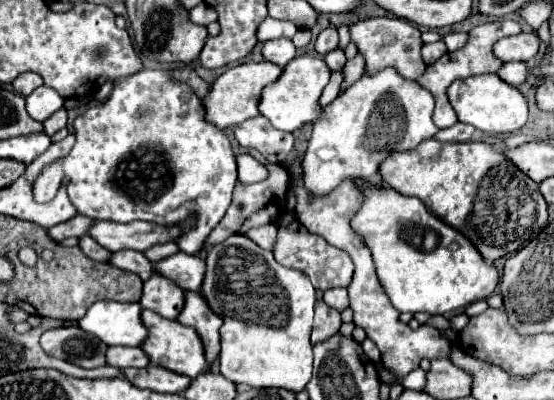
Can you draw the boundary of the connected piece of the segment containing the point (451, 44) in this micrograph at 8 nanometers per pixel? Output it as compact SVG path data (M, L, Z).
M450 33L442 41L446 43L448 51L456 51L456 49L462 49L466 45L466 39L468 39L468 33Z

